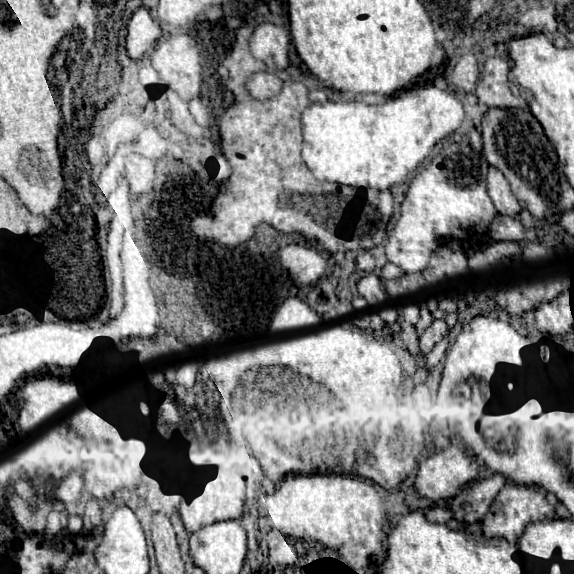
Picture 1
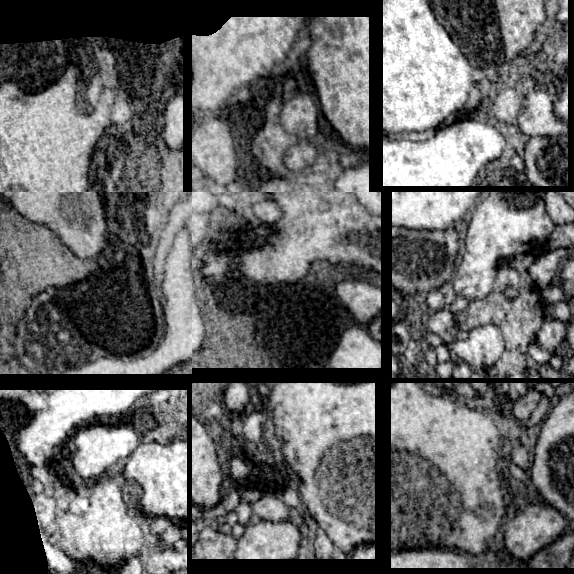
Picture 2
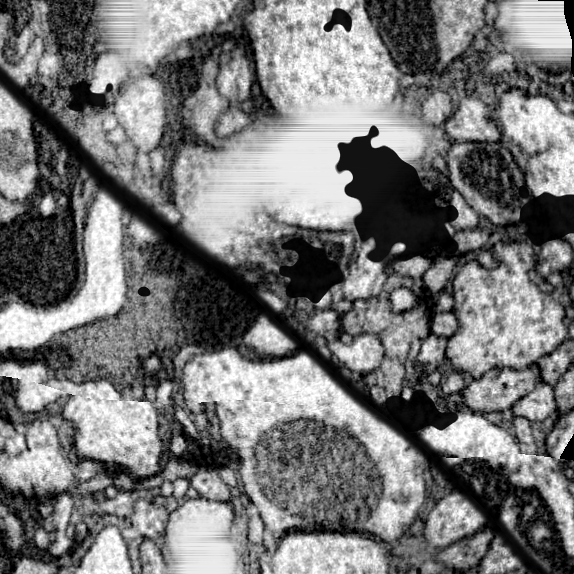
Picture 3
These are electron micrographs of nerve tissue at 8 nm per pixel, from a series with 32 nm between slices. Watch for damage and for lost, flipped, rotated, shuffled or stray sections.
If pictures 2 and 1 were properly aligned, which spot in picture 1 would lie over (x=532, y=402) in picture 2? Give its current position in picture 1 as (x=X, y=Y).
(x=437, y=333)

